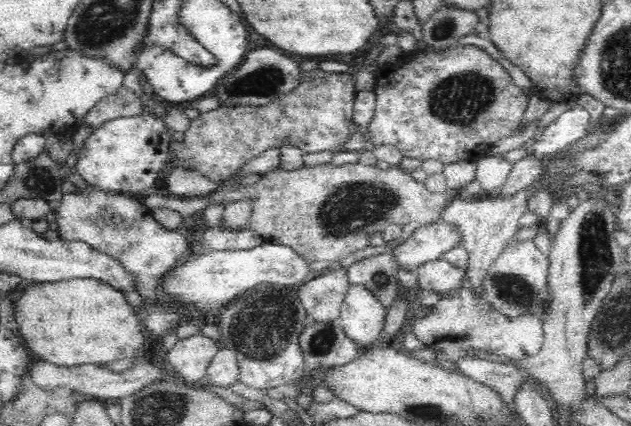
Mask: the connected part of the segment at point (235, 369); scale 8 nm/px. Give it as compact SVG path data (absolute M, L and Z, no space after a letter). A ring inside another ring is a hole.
M230 348L218 350L213 357L206 375L202 379L203 383L219 385L220 387L230 387L239 380L239 365L236 352Z

